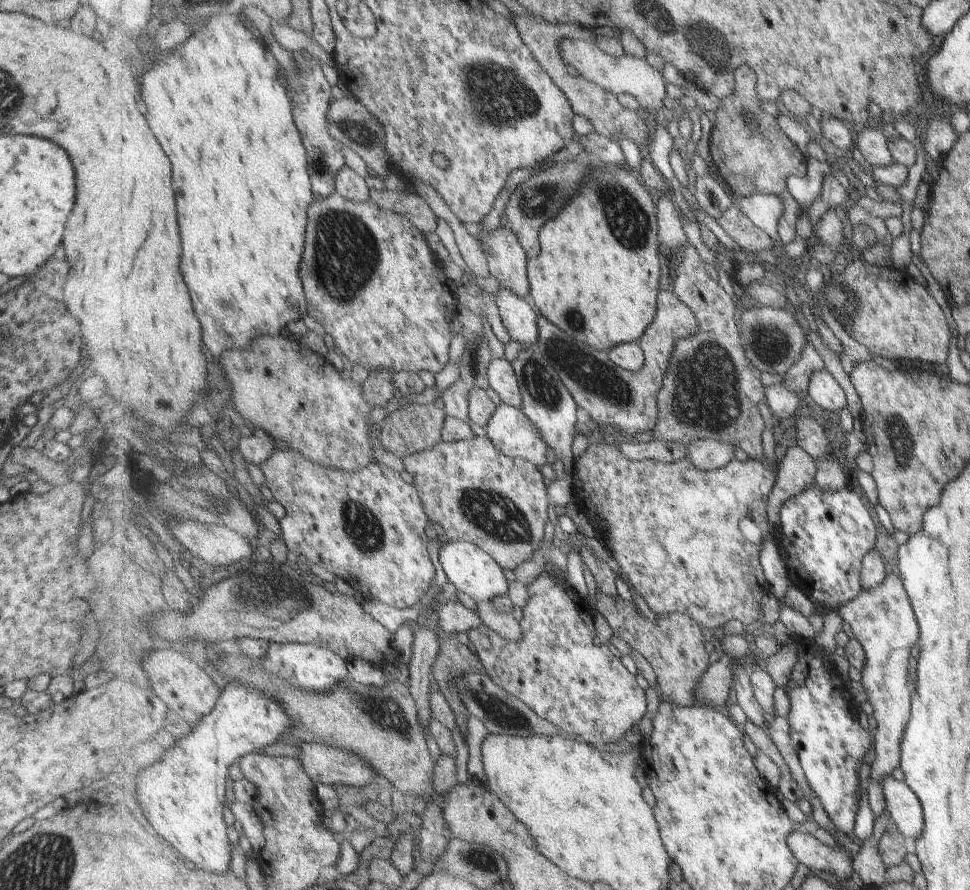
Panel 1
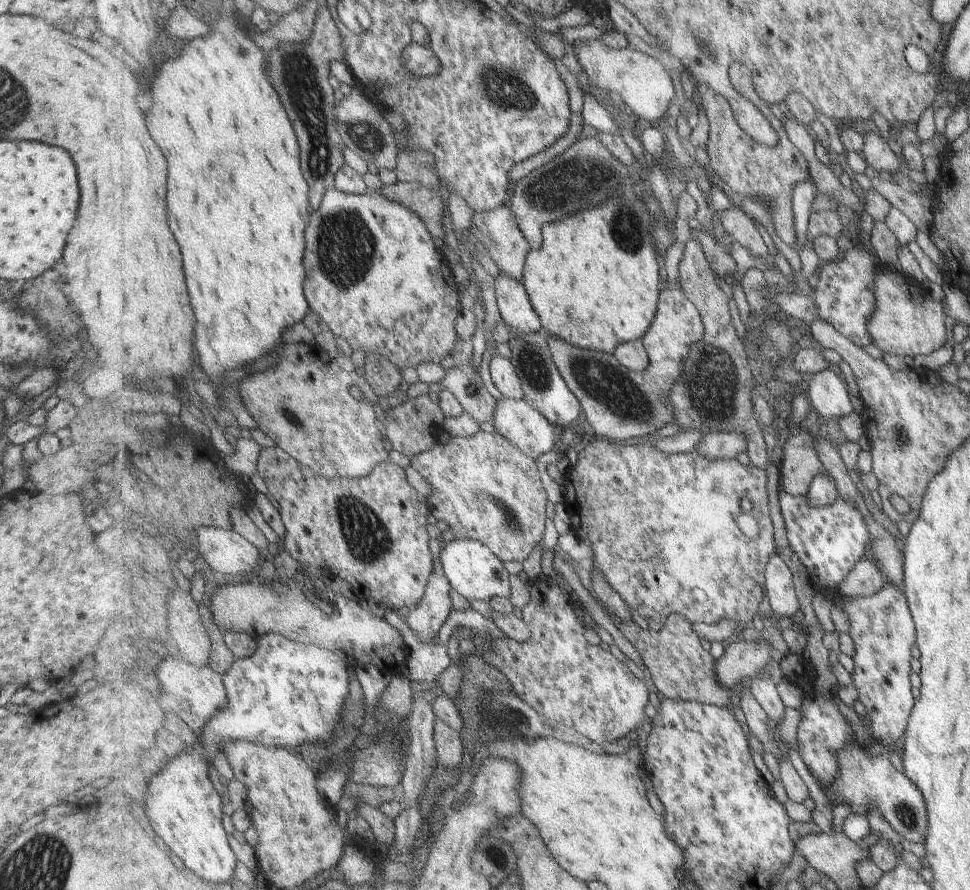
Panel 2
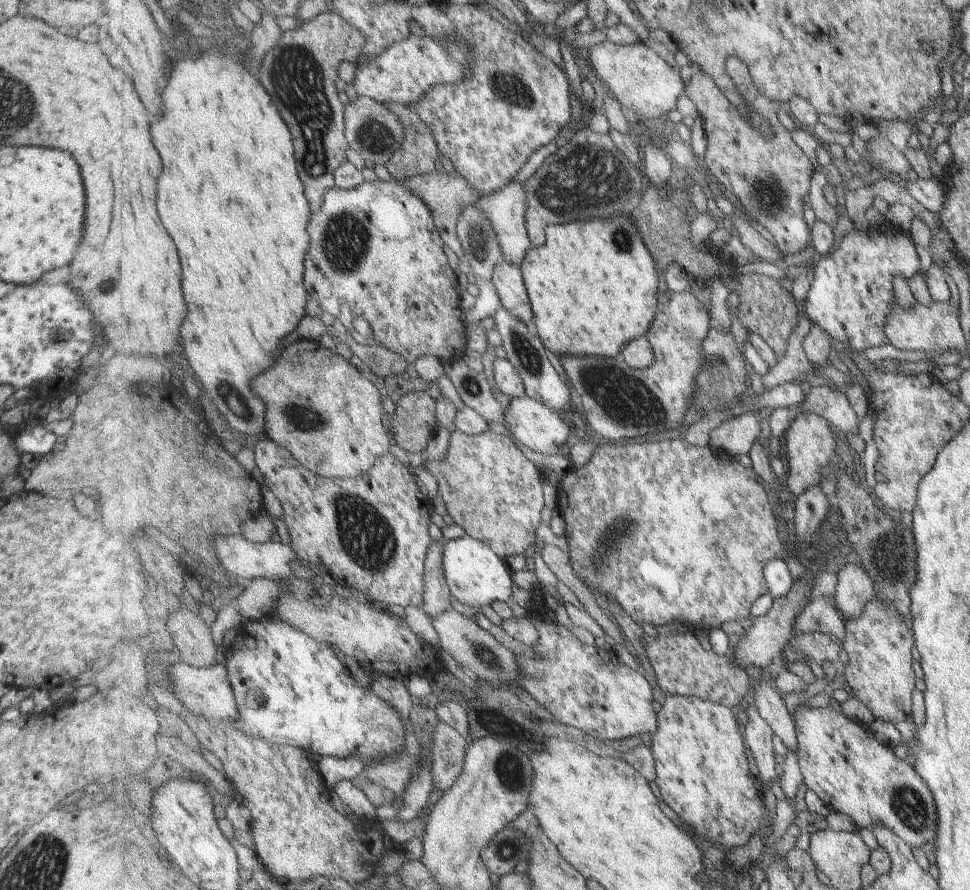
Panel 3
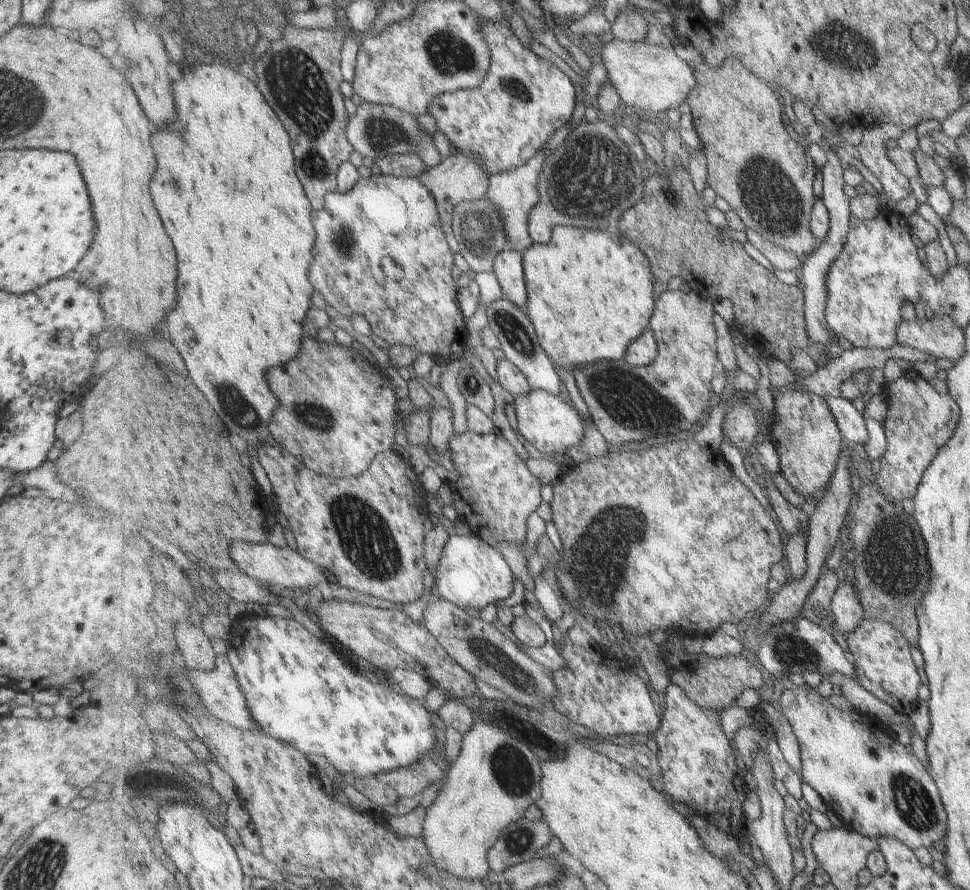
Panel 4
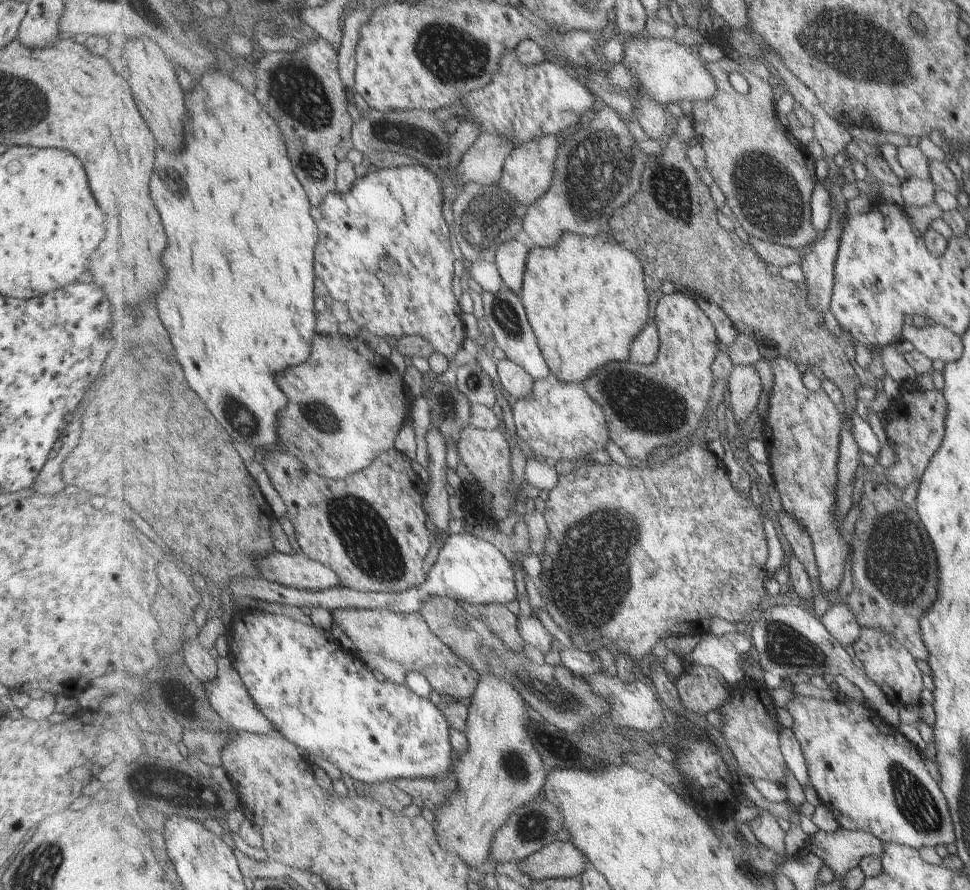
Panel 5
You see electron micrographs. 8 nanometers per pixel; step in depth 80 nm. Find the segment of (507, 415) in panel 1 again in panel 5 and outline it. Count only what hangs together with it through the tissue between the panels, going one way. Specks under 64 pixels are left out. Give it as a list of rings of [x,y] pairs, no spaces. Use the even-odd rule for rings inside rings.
[[[551,376],[545,381],[537,381],[531,396],[515,402],[512,411],[516,432],[521,440],[543,457],[550,456],[555,460],[572,459],[583,466],[588,464],[583,460],[587,454],[603,450],[605,444],[612,441],[608,433],[608,418],[596,400],[591,399],[590,394],[587,394],[584,384],[571,381],[562,384],[560,381],[562,380],[557,376]]]

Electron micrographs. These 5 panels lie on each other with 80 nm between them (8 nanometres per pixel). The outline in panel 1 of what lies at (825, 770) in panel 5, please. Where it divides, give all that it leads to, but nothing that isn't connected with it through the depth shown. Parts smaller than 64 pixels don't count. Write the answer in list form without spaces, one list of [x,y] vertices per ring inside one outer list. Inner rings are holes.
[[[890,775],[882,777],[882,795],[891,824],[904,836],[914,838],[920,836],[923,828],[923,812],[919,799],[903,781],[893,780]]]

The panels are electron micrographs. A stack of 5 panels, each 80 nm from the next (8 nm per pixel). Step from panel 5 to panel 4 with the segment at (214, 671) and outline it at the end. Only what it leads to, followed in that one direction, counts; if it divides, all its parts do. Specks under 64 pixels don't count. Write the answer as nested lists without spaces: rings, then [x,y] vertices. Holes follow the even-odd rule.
[[[185,621],[176,624],[175,634],[177,643],[181,646],[186,668],[211,672],[217,666],[218,655],[215,654],[215,648],[213,648],[209,636],[201,628]]]

